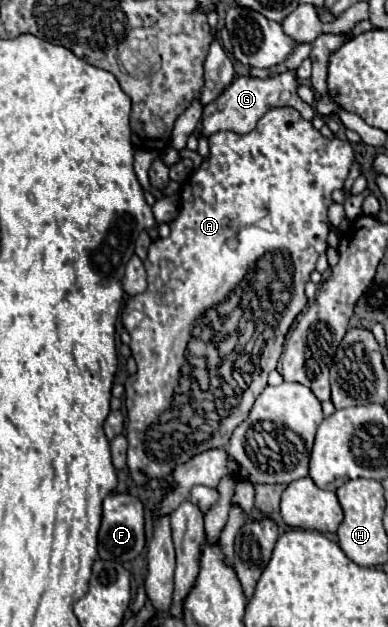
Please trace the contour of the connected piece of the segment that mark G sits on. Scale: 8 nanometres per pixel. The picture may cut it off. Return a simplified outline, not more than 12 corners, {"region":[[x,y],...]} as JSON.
{"region":[[297,75],[235,79],[203,109],[201,137],[249,133],[269,107],[315,111]]}

